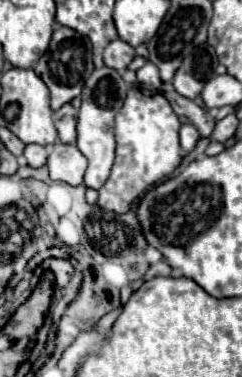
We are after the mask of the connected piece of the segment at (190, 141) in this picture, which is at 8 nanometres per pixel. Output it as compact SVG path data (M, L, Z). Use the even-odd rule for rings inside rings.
M191 123L181 125L179 135L181 135L181 149L183 149L183 151L191 151L191 149L195 147L197 139L199 139L199 131L197 131Z

